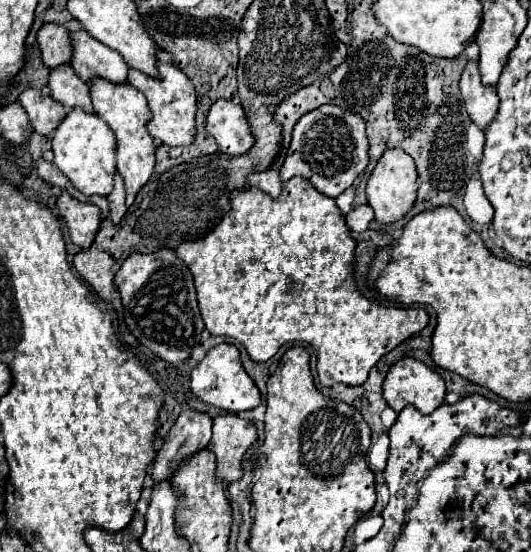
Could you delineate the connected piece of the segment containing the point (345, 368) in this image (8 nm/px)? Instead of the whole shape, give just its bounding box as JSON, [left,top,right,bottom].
[175,177,429,387]

